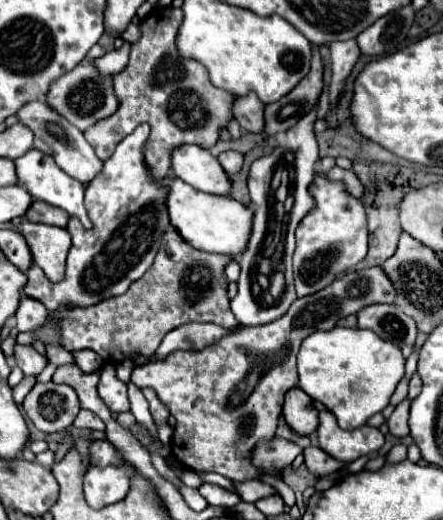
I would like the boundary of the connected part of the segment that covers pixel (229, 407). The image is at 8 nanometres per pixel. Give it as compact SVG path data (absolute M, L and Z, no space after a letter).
M379 266L367 268L367 270L355 270L347 272L345 276L337 278L333 284L323 288L317 294L303 296L291 304L291 308L277 318L271 324L263 326L251 326L251 328L239 328L237 332L231 332L229 336L223 336L215 344L209 344L203 350L195 352L173 352L163 362L149 362L145 366L135 366L131 372L131 382L139 388L151 386L159 394L161 402L171 410L171 416L177 420L173 440L171 440L171 452L183 468L195 470L195 472L217 472L233 482L247 482L257 480L263 476L263 472L251 464L251 450L257 442L267 442L275 438L277 420L283 410L285 394L297 386L297 372L295 372L295 358L301 346L301 340L305 340L309 334L319 330L331 330L339 318L345 318L349 314L357 314L359 308L365 308L367 304L395 304L395 290L391 288L391 282L387 276L383 276L383 270Z

